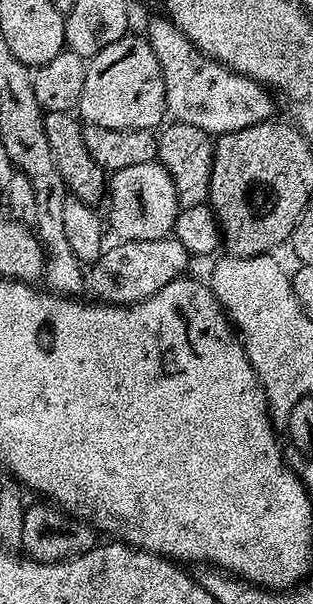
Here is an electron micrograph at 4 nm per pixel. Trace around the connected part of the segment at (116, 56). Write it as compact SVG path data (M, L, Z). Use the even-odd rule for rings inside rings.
M129 32L88 59L83 92L75 110L82 123L108 130L153 130L160 127L161 117L164 119L167 114L165 89L159 60L155 60L148 37L141 35L140 38Z

